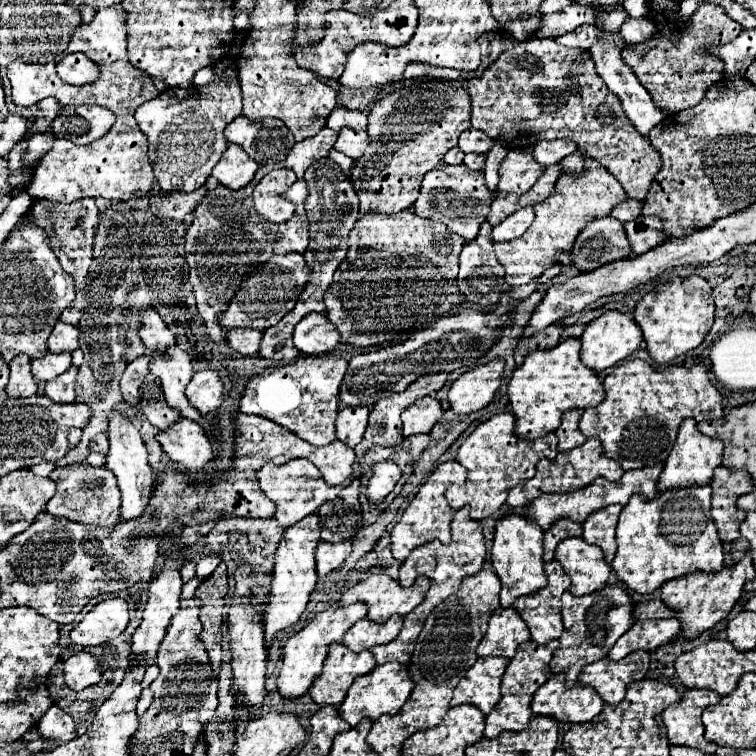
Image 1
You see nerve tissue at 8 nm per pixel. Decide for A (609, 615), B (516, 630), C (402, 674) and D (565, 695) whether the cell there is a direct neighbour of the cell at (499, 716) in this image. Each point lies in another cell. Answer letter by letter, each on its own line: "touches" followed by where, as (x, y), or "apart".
A: touches (553, 656)
B: touches (517, 647)
C: apart
D: touches (535, 692)

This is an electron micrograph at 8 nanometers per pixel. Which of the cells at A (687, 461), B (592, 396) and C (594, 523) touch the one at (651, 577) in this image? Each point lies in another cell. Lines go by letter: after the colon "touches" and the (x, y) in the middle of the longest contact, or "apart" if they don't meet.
A: touches (684, 486)
B: apart
C: touches (615, 536)

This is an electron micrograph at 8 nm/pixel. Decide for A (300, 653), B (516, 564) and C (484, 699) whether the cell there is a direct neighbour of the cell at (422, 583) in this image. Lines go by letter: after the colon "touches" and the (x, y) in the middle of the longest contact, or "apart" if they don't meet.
A: touches (355, 602)
B: apart
C: apart

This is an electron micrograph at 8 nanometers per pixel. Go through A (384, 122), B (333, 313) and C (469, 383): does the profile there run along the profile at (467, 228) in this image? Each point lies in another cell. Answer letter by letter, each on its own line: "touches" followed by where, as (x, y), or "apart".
A: touches (421, 183)
B: touches (442, 222)
C: apart

